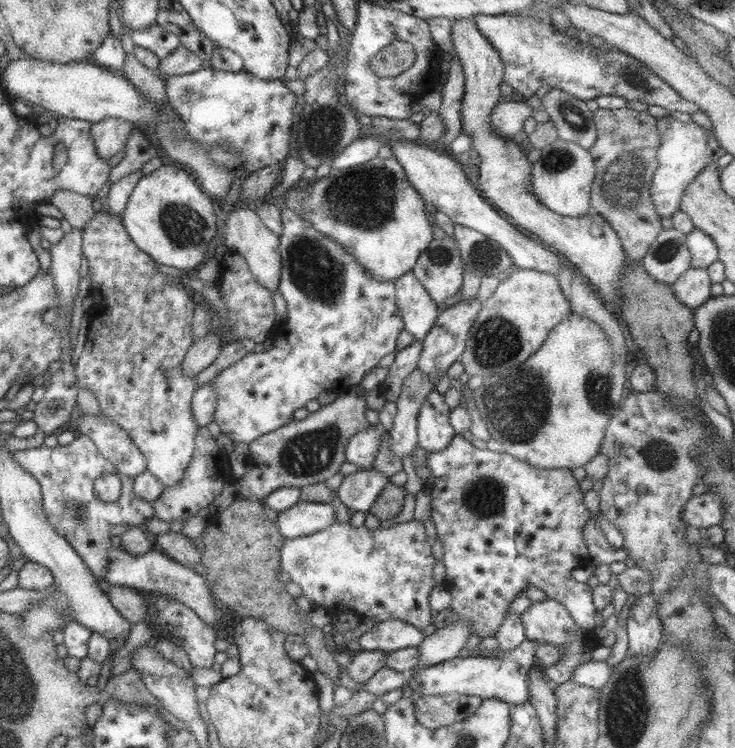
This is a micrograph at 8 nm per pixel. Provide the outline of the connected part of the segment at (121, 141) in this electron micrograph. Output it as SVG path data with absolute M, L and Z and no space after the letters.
M103 118L92 123L90 135L96 146L97 154L104 159L109 159L117 152L124 150L132 124L120 118Z

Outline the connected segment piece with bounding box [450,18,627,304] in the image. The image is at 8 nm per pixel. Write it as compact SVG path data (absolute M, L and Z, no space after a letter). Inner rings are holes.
M456 18L453 20L450 40L454 46L455 56L458 58L462 71L464 72L464 93L462 94L460 106L460 121L462 122L461 132L471 137L470 149L477 152L477 165L479 177L477 178L478 190L487 202L493 203L503 214L511 218L515 228L525 229L531 234L539 237L538 241L545 242L550 246L567 264L570 264L581 277L585 278L602 301L617 304L620 300L620 280L623 275L623 266L627 263L625 254L621 250L619 238L611 229L609 223L593 212L593 215L585 215L580 218L563 217L542 206L533 195L530 168L532 164L527 160L526 152L521 144L515 144L510 137L502 135L490 123L490 114L499 102L499 84L502 82L504 66L497 51L489 44L489 41L475 28L471 18ZM597 228L599 234L595 236L591 230Z

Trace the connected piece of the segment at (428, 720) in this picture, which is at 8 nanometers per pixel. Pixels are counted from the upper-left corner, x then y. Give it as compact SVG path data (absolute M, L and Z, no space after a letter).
M447 693L441 695L424 695L417 698L412 712L415 721L429 731L439 727L451 726L471 715L481 705L477 696Z

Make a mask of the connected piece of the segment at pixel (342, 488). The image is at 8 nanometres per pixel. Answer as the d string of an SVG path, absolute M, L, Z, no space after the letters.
M359 470L341 480L337 496L346 508L367 513L387 483L388 478L375 470Z

